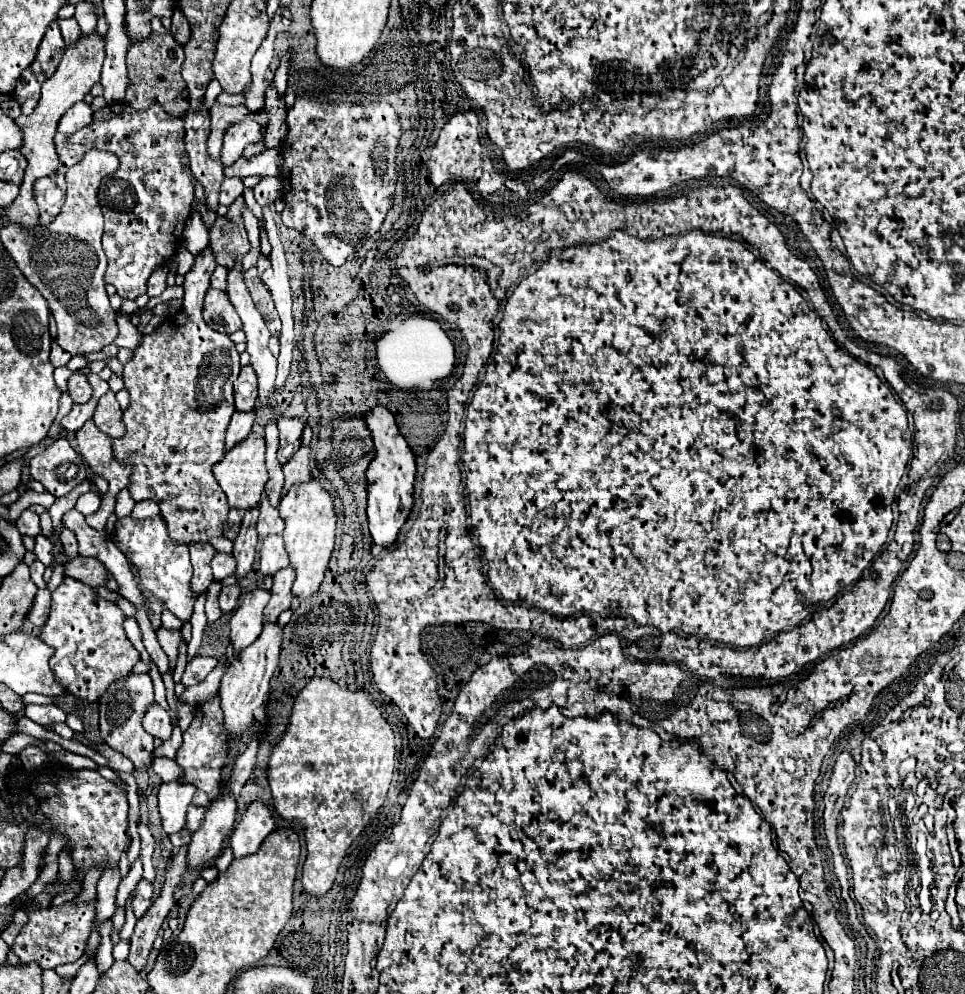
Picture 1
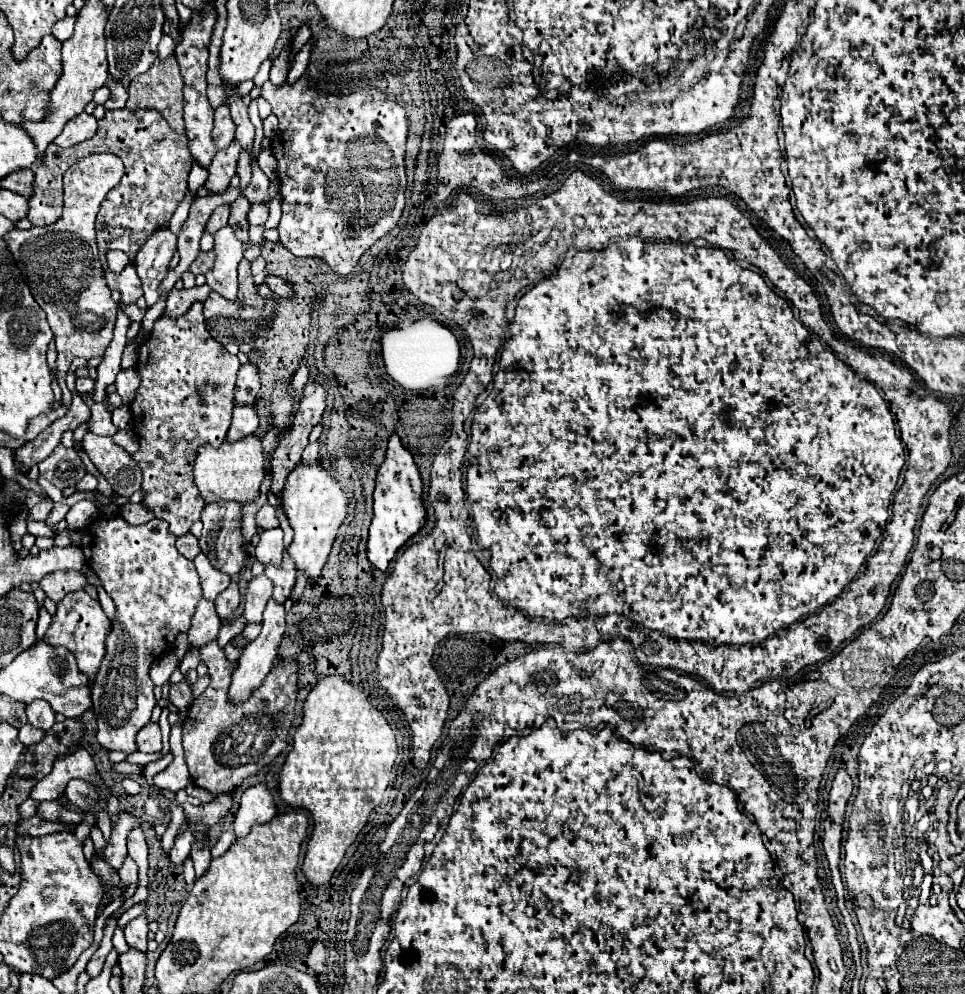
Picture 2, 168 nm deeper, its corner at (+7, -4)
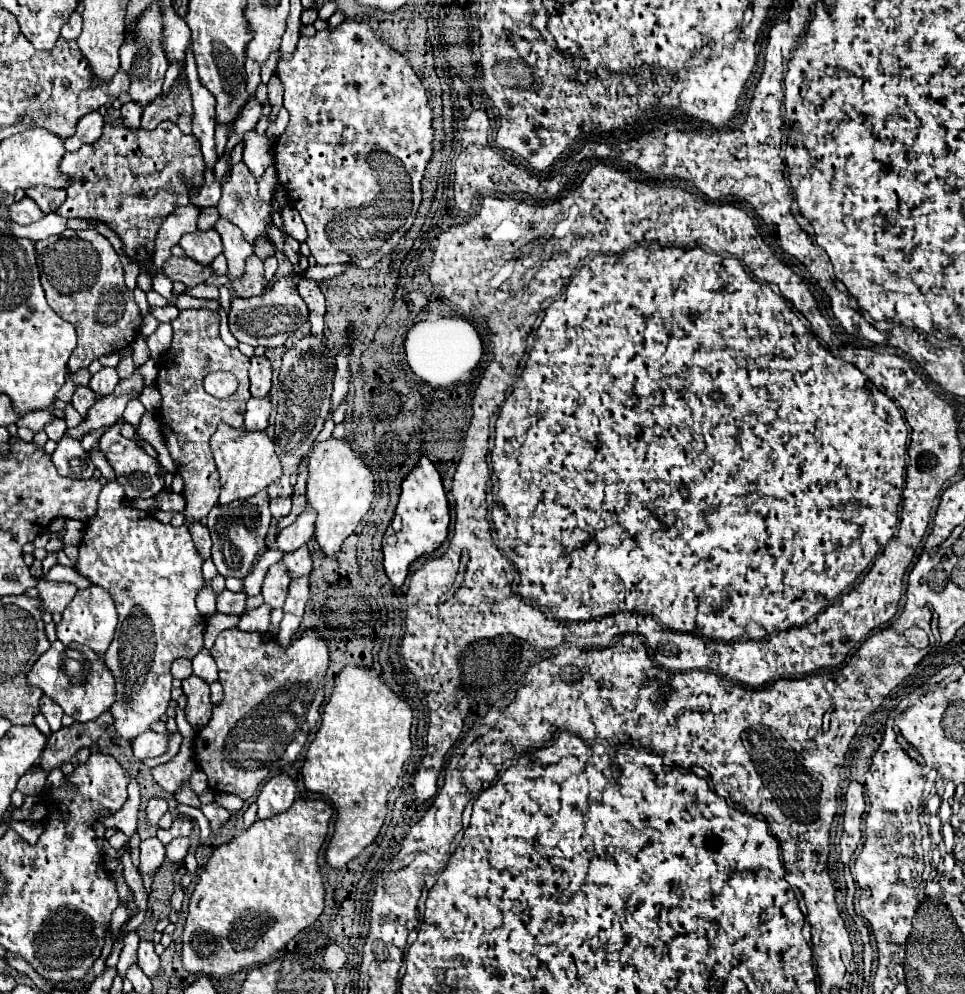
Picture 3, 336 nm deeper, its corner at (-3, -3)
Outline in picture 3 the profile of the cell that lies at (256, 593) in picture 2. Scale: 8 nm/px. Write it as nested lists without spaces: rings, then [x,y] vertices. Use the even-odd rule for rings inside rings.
[[[276,563],[276,565],[272,565],[268,569],[266,579],[262,583],[260,595],[264,597],[264,603],[270,609],[276,609],[276,607],[282,607],[284,605],[284,597],[286,597],[286,591],[288,591],[288,583],[290,583],[290,577],[288,577],[286,567],[282,563]]]

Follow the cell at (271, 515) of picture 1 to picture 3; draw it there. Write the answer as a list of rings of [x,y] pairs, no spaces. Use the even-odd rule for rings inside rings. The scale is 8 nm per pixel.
[[[290,497],[288,499],[272,499],[270,501],[270,511],[272,511],[272,517],[276,521],[286,517],[290,513]]]

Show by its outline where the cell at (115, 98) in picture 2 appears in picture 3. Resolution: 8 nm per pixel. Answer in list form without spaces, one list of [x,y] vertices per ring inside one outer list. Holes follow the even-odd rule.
[[[130,101],[130,103],[122,105],[120,113],[122,113],[124,123],[128,123],[128,127],[130,127],[130,125],[132,125],[132,127],[140,127],[140,115],[142,115],[142,107],[140,107],[136,101]]]

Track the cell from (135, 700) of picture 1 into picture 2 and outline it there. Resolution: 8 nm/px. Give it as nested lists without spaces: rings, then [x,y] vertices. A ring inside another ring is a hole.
[[[98,516],[90,526],[82,528],[80,548],[88,566],[102,580],[104,590],[116,604],[116,618],[112,620],[110,634],[106,638],[106,656],[92,682],[92,702],[98,720],[98,742],[106,750],[122,750],[126,754],[136,752],[136,734],[150,722],[150,714],[156,706],[154,684],[150,680],[150,666],[160,656],[172,652],[176,636],[188,632],[196,604],[202,598],[200,578],[194,562],[186,560],[176,550],[176,536],[168,530],[166,520],[152,520],[142,526],[128,524],[122,516]]]

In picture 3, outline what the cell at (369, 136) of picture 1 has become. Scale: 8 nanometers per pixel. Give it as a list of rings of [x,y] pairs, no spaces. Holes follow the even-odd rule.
[[[344,21],[332,31],[324,29],[314,37],[300,37],[294,55],[288,61],[282,59],[278,63],[278,79],[284,87],[284,107],[290,113],[290,121],[276,141],[276,173],[278,181],[290,195],[292,207],[300,213],[306,225],[306,243],[320,265],[342,263],[358,265],[362,269],[374,267],[412,227],[422,201],[420,181],[426,163],[432,157],[432,111],[426,91],[410,63],[396,51],[378,47],[374,41],[374,31],[368,25]],[[376,147],[380,147],[380,151],[388,151],[388,155],[396,155],[396,159],[404,163],[404,171],[408,171],[408,215],[404,215],[404,223],[400,223],[400,227],[368,227],[368,231],[384,235],[384,243],[380,243],[380,247],[372,247],[372,251],[360,251],[360,247],[344,251],[344,247],[336,247],[336,243],[332,243],[332,231],[338,227],[336,221],[340,215],[364,215],[364,211],[368,211],[368,203],[376,203],[376,195],[380,195],[380,183],[376,183],[376,175],[372,175],[372,167],[368,167],[368,155],[372,155]]]

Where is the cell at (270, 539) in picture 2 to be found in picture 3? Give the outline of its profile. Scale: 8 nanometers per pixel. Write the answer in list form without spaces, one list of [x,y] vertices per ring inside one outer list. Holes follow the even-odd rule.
[[[304,509],[292,525],[284,527],[276,535],[276,547],[282,553],[290,553],[290,551],[306,545],[312,535],[314,535],[314,511]]]

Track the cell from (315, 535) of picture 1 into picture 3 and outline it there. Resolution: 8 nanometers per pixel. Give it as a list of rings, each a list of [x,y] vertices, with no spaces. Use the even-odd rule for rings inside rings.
[[[328,439],[324,443],[314,443],[308,461],[308,491],[306,507],[316,511],[316,531],[314,539],[320,551],[328,557],[340,551],[342,541],[354,533],[356,525],[370,509],[374,499],[374,475],[362,463],[362,459],[352,451],[344,439]]]

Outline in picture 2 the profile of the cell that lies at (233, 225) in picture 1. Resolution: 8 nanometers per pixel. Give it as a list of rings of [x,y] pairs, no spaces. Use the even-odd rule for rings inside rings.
[[[214,250],[212,252],[200,252],[198,258],[192,262],[190,272],[192,274],[206,274],[214,264]]]

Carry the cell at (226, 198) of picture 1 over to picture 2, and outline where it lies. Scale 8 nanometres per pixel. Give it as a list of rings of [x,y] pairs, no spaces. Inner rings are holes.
[[[218,206],[218,208],[214,210],[214,214],[212,214],[212,218],[210,218],[208,224],[206,224],[206,232],[214,234],[216,230],[224,228],[224,226],[228,224],[228,216],[230,216],[230,208],[228,208],[228,206]]]

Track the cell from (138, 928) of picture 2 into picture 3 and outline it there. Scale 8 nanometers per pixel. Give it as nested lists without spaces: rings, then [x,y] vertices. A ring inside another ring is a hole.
[[[146,939],[140,941],[140,945],[138,945],[138,965],[142,967],[142,971],[148,977],[154,977],[158,973],[160,965],[158,965],[158,955],[154,953],[152,941],[146,941]]]

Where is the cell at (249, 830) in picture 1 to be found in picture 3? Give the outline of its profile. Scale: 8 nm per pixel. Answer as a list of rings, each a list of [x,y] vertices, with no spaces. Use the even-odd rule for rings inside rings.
[[[288,775],[272,777],[256,797],[258,819],[270,819],[290,809],[294,799],[296,799],[296,785]]]

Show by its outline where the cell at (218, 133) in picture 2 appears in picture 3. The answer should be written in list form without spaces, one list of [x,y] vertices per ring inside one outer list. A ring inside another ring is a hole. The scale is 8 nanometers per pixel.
[[[250,99],[238,113],[236,121],[232,123],[232,131],[242,135],[242,133],[248,133],[256,127],[256,121],[260,119],[260,113],[262,113],[262,105],[256,101],[256,99]]]

